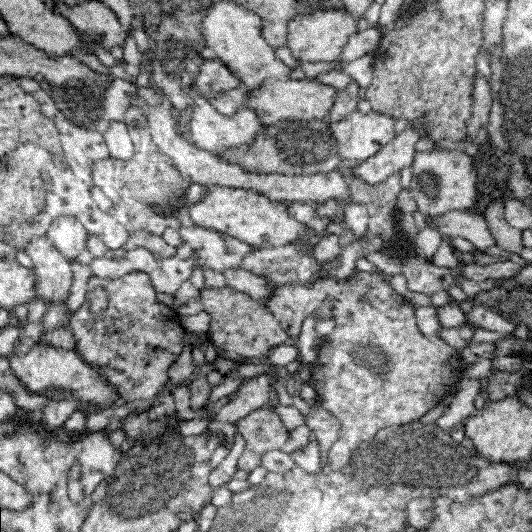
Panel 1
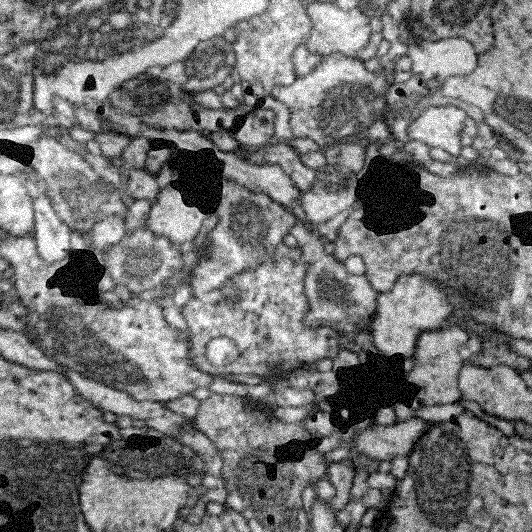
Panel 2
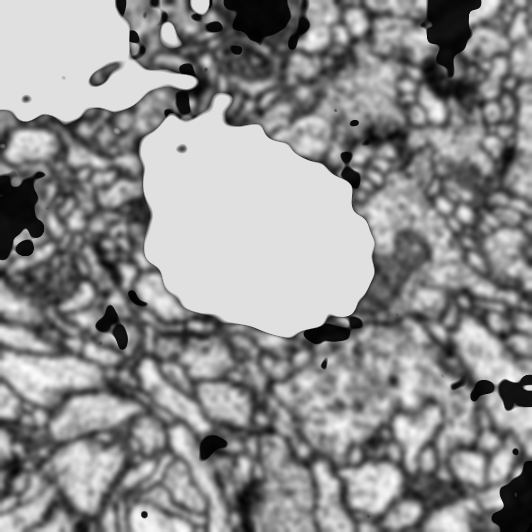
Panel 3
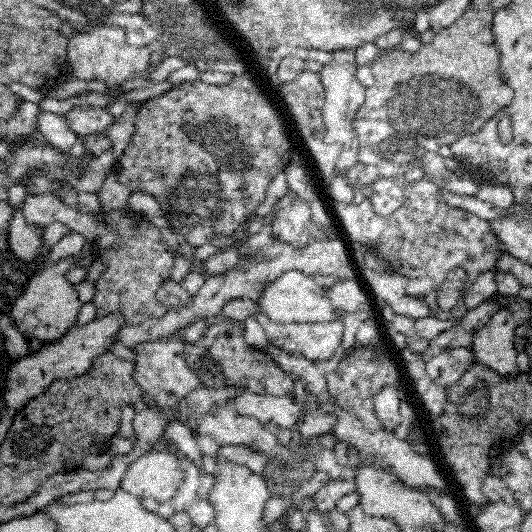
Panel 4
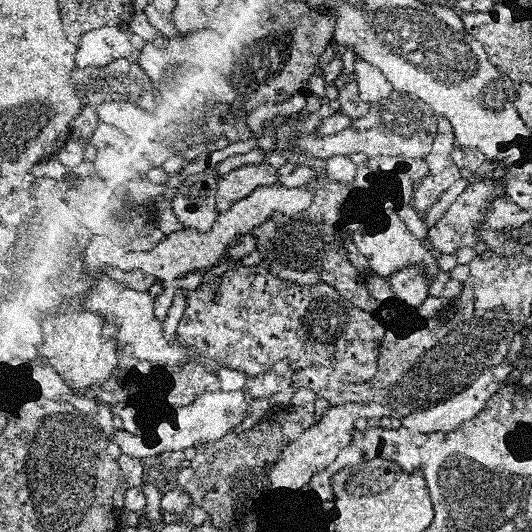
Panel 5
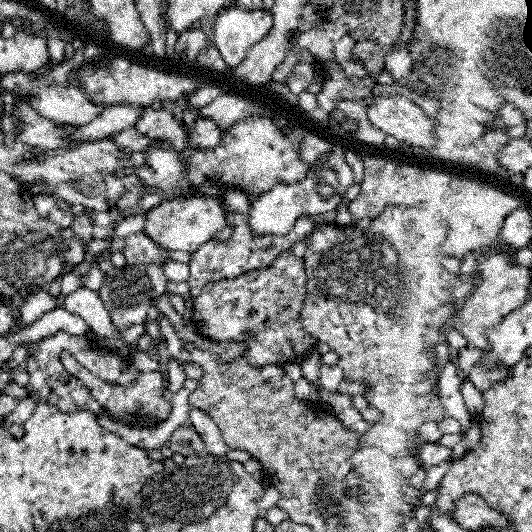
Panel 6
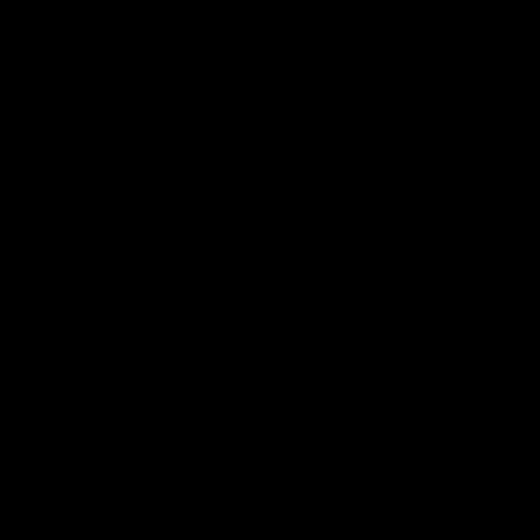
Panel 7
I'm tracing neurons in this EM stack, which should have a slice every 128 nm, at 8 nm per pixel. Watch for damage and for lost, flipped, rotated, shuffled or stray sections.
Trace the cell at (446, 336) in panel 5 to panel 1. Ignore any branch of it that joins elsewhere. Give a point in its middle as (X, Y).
(99, 301)

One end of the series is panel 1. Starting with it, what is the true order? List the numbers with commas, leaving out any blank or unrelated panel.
1, 4, 3, 6, 2, 5

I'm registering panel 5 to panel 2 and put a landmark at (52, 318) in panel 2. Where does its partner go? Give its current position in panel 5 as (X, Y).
(485, 330)

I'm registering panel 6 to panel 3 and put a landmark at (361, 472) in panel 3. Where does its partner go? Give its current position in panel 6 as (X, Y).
(408, 138)

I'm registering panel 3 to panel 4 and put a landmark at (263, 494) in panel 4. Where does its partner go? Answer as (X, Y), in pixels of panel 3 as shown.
(109, 436)

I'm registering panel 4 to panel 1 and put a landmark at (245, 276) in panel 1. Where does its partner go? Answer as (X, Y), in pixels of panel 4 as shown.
(324, 271)

